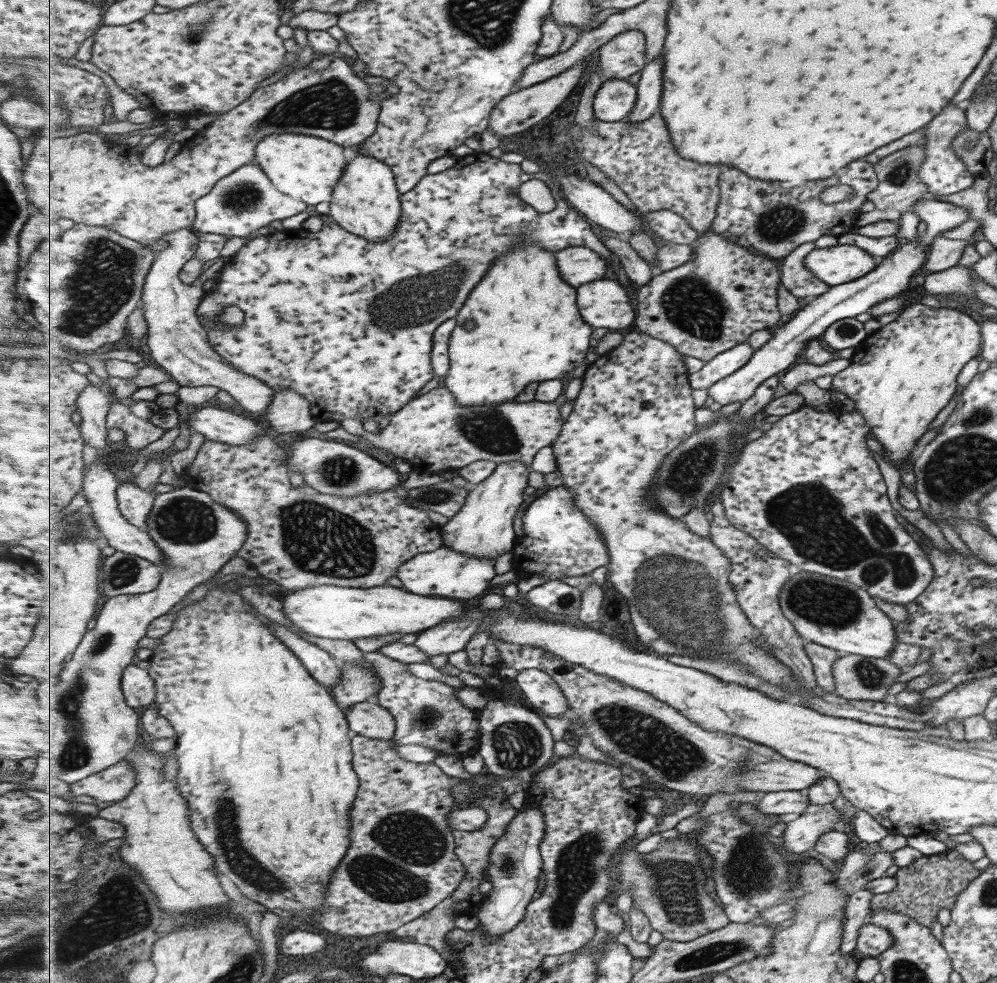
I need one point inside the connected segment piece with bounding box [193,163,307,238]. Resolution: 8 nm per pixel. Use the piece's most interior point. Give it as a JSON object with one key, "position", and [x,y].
{"position":[245,201]}

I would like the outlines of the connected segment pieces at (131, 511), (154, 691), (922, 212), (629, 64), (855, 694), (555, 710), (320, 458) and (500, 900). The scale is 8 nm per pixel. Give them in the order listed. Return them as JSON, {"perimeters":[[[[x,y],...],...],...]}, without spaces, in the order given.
{"perimeters":[[[[135,481],[122,482],[117,488],[117,498],[119,510],[123,513],[123,516],[131,524],[145,531],[149,514],[151,514],[156,500],[155,494],[143,490]]],[[[130,665],[122,677],[122,690],[127,705],[136,711],[142,711],[154,705],[158,698],[158,689],[149,670]]],[[[929,196],[921,198],[911,206],[927,229],[917,238],[918,244],[930,245],[935,235],[957,228],[969,219],[968,211],[961,207],[948,204],[944,201],[929,199]]],[[[630,30],[618,34],[599,49],[599,70],[602,82],[609,79],[627,79],[649,64],[646,33]]],[[[840,655],[833,664],[834,693],[844,700],[882,702],[900,675],[889,659]]],[[[528,669],[519,672],[515,680],[536,713],[558,718],[570,710],[567,696],[550,674]]],[[[309,437],[300,441],[288,441],[284,446],[289,453],[290,472],[303,476],[304,483],[317,488],[323,494],[339,494],[339,496],[353,497],[367,494],[367,491],[389,491],[395,489],[403,481],[399,471],[385,466],[381,458],[373,458],[353,446],[347,446],[341,440],[321,440]]],[[[525,802],[517,817],[511,820],[507,832],[495,844],[489,856],[489,868],[485,870],[486,880],[493,885],[479,908],[479,928],[483,926],[490,944],[499,943],[526,917],[529,904],[535,900],[539,890],[539,876],[544,872],[541,843],[547,830],[547,822],[540,805]]]]}

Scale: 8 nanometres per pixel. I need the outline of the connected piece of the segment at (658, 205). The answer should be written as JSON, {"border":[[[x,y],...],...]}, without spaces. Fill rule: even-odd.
{"border":[[[660,108],[649,120],[639,124],[624,120],[607,122],[595,117],[590,127],[579,128],[581,136],[576,143],[577,156],[596,166],[625,191],[641,215],[671,210],[683,216],[700,234],[712,230],[722,198],[720,178],[724,167],[683,158],[673,144],[669,124],[663,120]]]}

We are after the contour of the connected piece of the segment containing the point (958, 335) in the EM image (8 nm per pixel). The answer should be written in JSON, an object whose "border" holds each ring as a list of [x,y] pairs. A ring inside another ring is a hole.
{"border":[[[915,302],[905,306],[893,322],[881,326],[853,347],[849,365],[832,376],[828,390],[843,392],[853,400],[854,410],[861,412],[870,425],[870,436],[881,444],[883,456],[899,469],[910,455],[914,457],[919,451],[915,442],[925,434],[937,412],[958,393],[956,376],[968,360],[977,357],[980,342],[980,327],[971,316],[953,308],[938,305],[931,308]]]}

